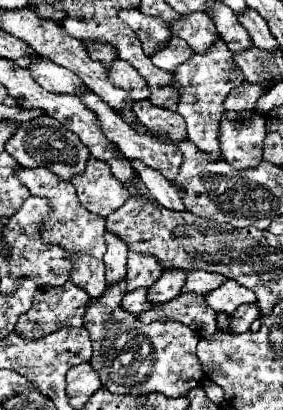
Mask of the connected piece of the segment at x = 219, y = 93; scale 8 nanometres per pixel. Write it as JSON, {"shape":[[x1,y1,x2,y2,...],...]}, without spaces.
{"shape":[[217,40,203,54,193,52,193,56,189,60,185,60,183,64,177,66,175,80,181,84,181,96,179,96,177,112,187,122,187,134,189,134,191,142,195,142,197,148,207,152,209,156,215,156,215,160,221,158,219,142,215,140,215,124,221,116,223,102,225,102,227,94,237,84,243,82,243,74,239,72,239,68,235,68,235,64,231,60,231,52,227,50,225,42]]}

